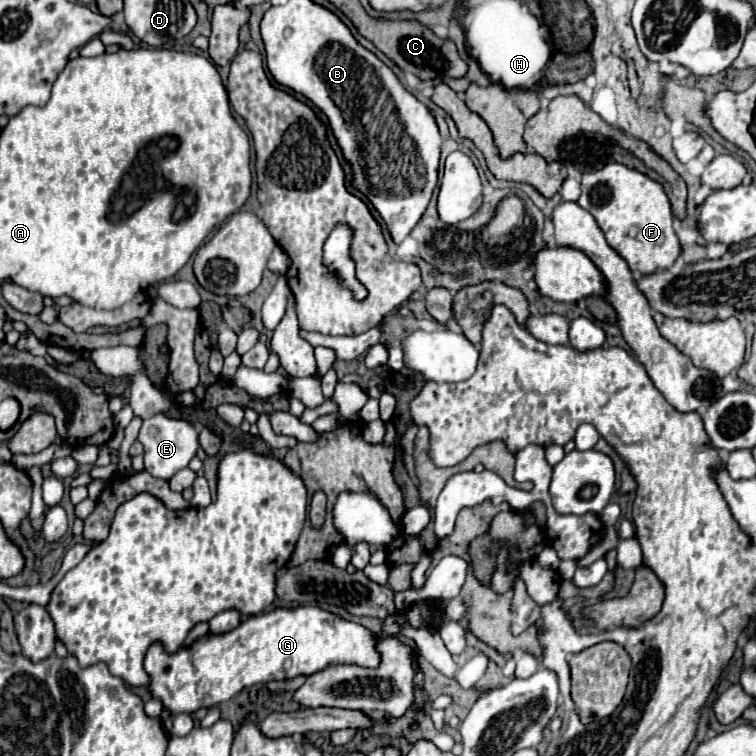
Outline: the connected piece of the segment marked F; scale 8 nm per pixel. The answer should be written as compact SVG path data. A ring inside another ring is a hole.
M608 163L600 171L594 173L584 173L582 175L582 195L578 199L578 205L582 205L586 211L592 213L596 223L606 235L608 245L628 263L630 271L638 271L640 275L650 275L658 269L668 269L674 265L674 261L680 255L680 241L672 229L672 211L670 211L670 201L664 193L664 187L650 179L648 175L630 169L622 163Z

